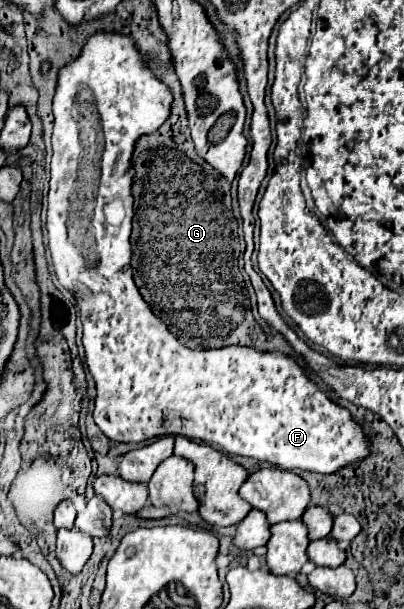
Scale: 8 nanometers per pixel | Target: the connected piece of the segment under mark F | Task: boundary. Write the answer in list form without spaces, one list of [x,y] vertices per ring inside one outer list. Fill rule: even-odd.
[[[94,34],[88,38],[88,42],[84,44],[84,50],[80,54],[80,58],[76,58],[76,62],[70,62],[68,66],[64,66],[64,70],[60,70],[60,82],[58,82],[58,90],[54,96],[54,134],[52,134],[52,162],[50,162],[50,192],[48,192],[48,212],[46,212],[46,228],[48,232],[48,250],[52,256],[52,264],[54,264],[54,272],[58,282],[74,296],[78,308],[80,308],[80,316],[82,316],[82,326],[84,326],[84,336],[82,336],[82,344],[86,350],[86,366],[96,382],[96,400],[94,400],[94,422],[96,426],[114,442],[144,442],[144,440],[124,440],[124,438],[156,438],[156,436],[186,436],[192,440],[202,440],[208,442],[210,446],[214,446],[220,452],[226,452],[228,456],[252,456],[256,460],[266,460],[272,462],[276,466],[282,466],[284,470],[310,470],[310,472],[320,472],[320,474],[332,474],[336,470],[340,470],[346,464],[354,464],[356,460],[362,460],[368,456],[368,438],[362,432],[362,428],[352,420],[350,412],[346,408],[336,406],[334,402],[328,400],[328,396],[324,392],[320,392],[306,376],[304,370],[288,356],[280,354],[280,352],[256,352],[252,348],[242,348],[242,346],[228,346],[228,348],[212,348],[212,350],[190,350],[184,344],[180,344],[170,332],[168,328],[148,310],[146,302],[140,298],[140,292],[136,290],[136,284],[132,280],[132,270],[130,270],[130,258],[132,258],[132,248],[130,248],[130,230],[132,230],[132,194],[130,194],[130,186],[132,186],[132,166],[130,166],[130,156],[134,150],[134,142],[140,134],[152,132],[158,126],[162,126],[164,118],[168,118],[170,114],[170,104],[172,104],[172,96],[170,90],[158,82],[158,78],[154,78],[154,74],[144,68],[142,64],[142,56],[138,54],[138,50],[134,48],[132,38],[126,36],[118,36],[118,34]],[[114,200],[122,200],[126,206],[126,218],[124,222],[114,228],[104,220],[104,204],[114,202]],[[88,260],[96,260],[94,266],[88,264]]]

